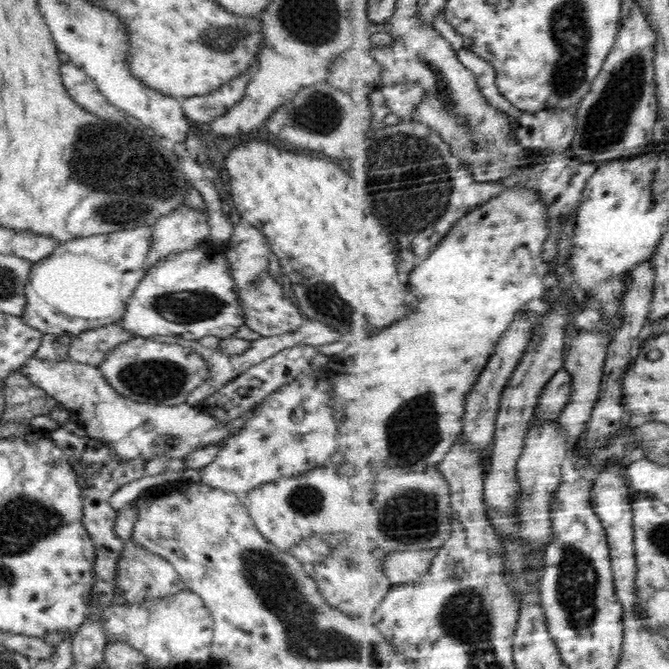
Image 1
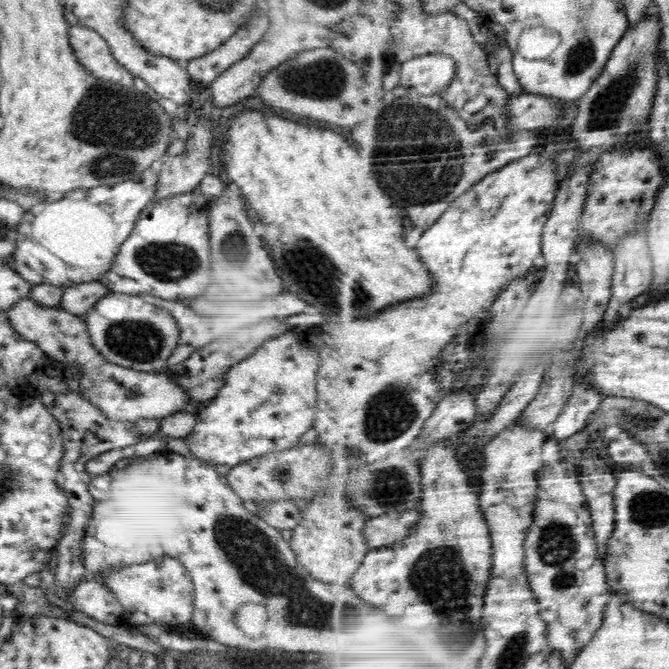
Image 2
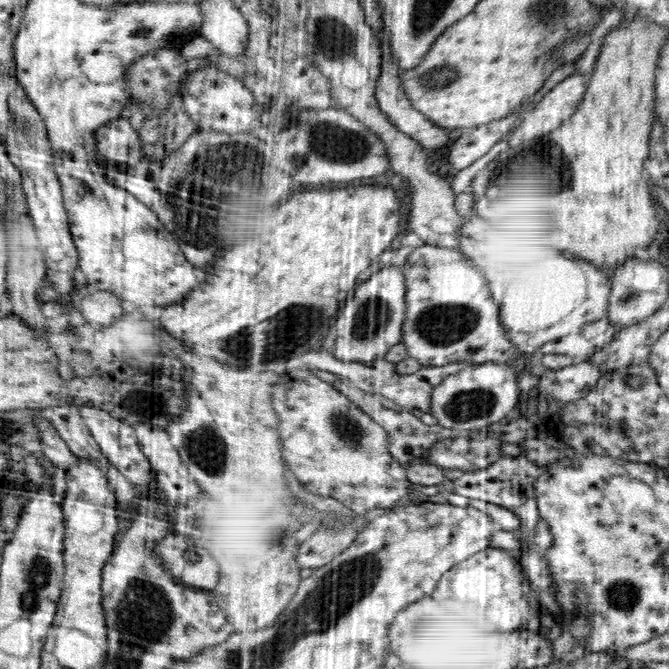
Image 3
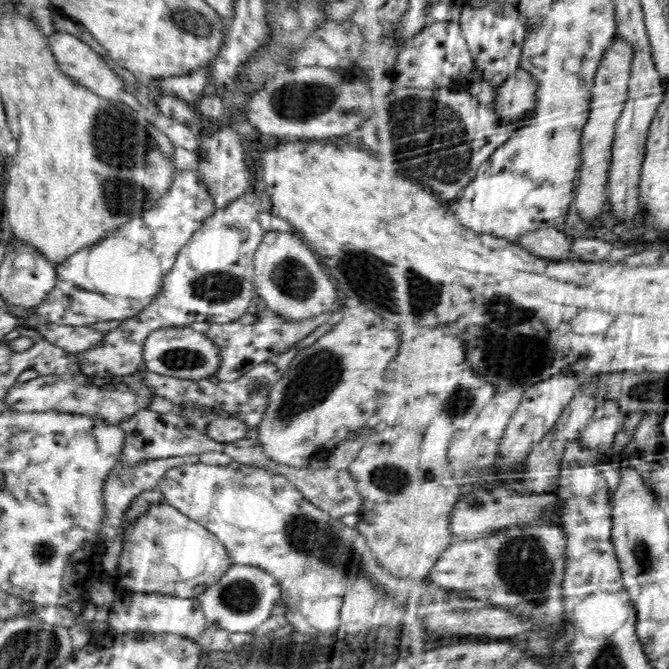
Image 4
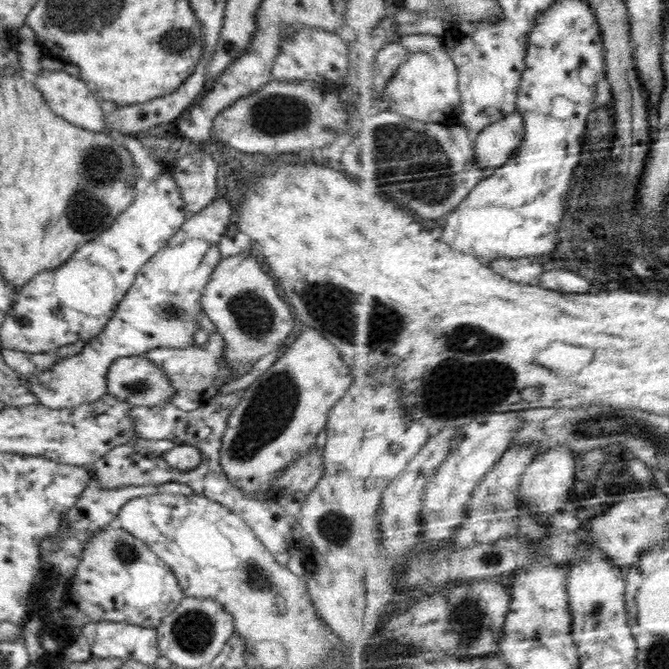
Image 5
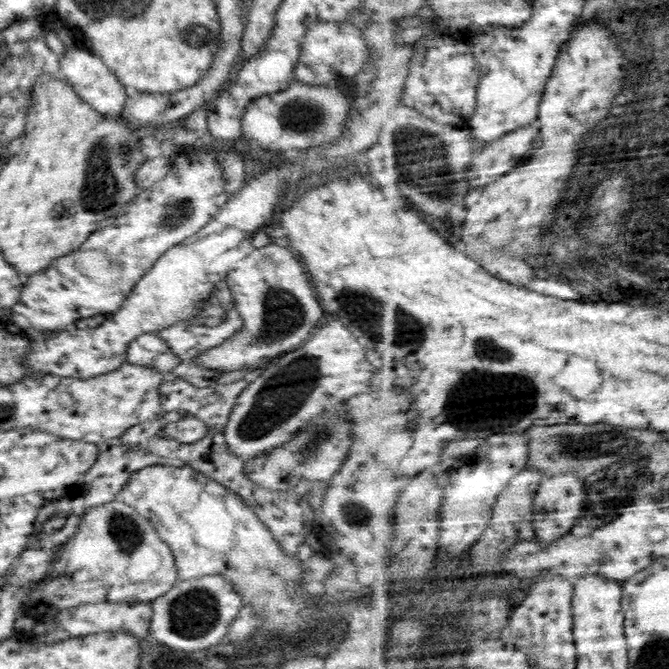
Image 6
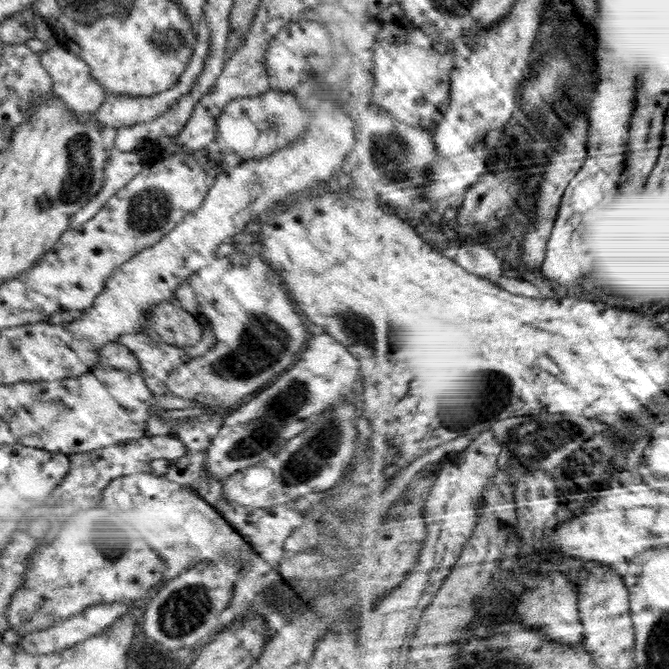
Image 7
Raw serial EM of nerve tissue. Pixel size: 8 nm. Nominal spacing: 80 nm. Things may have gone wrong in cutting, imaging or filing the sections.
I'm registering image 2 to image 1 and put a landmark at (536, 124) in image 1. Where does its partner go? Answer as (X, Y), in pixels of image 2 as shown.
(545, 104)

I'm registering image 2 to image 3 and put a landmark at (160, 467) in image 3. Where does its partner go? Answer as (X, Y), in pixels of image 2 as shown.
(434, 443)

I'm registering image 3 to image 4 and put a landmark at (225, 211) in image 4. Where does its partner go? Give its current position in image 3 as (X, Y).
(437, 245)

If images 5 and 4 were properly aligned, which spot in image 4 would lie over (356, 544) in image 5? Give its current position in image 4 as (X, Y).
(412, 492)

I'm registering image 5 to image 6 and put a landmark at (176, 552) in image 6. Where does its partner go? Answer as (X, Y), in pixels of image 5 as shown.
(175, 571)

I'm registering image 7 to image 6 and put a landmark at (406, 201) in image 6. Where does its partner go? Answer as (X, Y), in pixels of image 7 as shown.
(388, 206)

